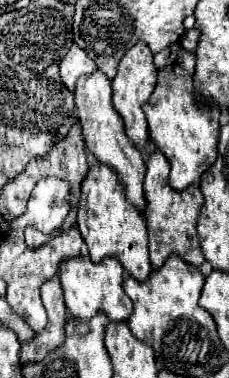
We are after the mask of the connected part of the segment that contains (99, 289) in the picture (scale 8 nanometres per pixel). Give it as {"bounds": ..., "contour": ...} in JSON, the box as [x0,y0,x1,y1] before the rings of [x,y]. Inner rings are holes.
{"bounds":[60,256,132,322],"contour":[[[86,256],[68,258],[64,264],[60,264],[60,280],[64,288],[66,308],[74,318],[88,320],[100,312],[106,314],[110,322],[126,322],[130,318],[132,300],[128,294],[124,294],[124,268],[116,258],[104,258],[100,264],[92,262]]]}

